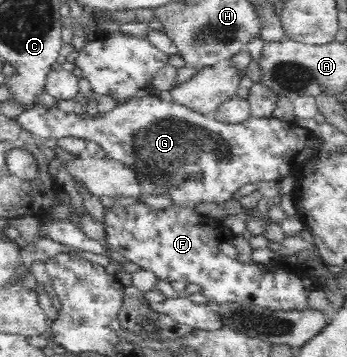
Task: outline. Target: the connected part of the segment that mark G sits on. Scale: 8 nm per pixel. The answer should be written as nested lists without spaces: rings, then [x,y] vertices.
[[[141,94],[119,103],[115,108],[96,115],[79,116],[74,112],[63,112],[58,107],[35,104],[16,117],[21,127],[44,141],[55,137],[65,140],[93,140],[106,151],[106,156],[125,164],[135,173],[143,195],[167,195],[172,205],[194,209],[201,203],[225,203],[231,201],[239,187],[261,181],[281,181],[285,177],[299,178],[303,167],[315,159],[325,147],[325,139],[310,129],[297,126],[276,117],[250,116],[241,123],[222,122],[205,115],[168,97],[162,98]]]

